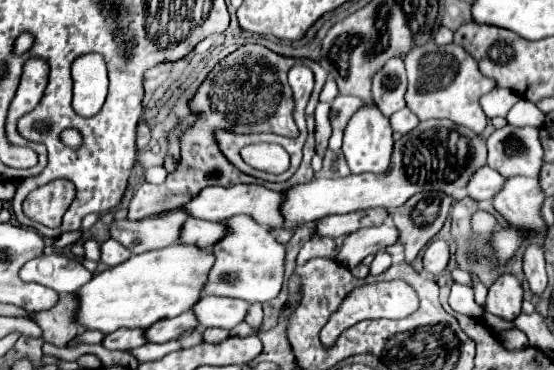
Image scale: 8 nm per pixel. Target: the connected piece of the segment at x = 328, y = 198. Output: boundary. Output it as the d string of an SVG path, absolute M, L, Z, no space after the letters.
M428 119L422 121L414 131L410 131L410 135L402 135L396 143L394 143L394 153L392 153L392 163L390 169L386 173L362 173L362 175L350 175L344 179L312 179L306 185L296 185L288 191L284 191L286 195L286 203L282 205L282 215L286 219L284 227L296 227L300 223L306 221L316 221L322 219L326 215L334 215L334 213L352 213L358 209L370 209L370 207L386 207L386 209L394 209L400 207L402 203L406 203L412 195L422 193L422 191L442 191L446 195L452 195L456 189L464 189L470 181L470 177L486 165L486 143L484 139L470 131L468 127L456 125L450 119Z

